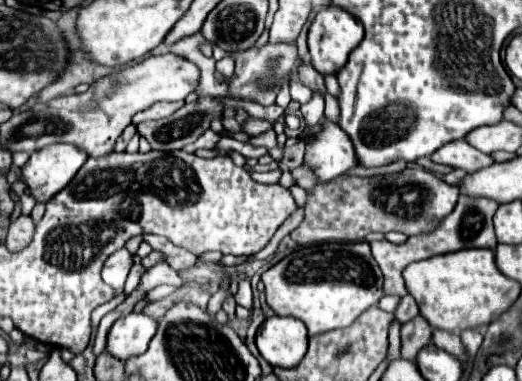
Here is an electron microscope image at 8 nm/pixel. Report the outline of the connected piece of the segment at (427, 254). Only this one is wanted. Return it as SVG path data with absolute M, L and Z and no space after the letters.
M460 196L452 214L442 218L442 222L432 232L410 236L404 244L392 244L388 240L370 242L372 254L384 274L384 294L394 294L400 298L408 294L402 272L408 264L412 264L416 260L426 260L436 254L448 254L448 252L456 252L462 248L490 248L490 250L494 250L498 244L496 236L494 236L494 228L492 228L492 216L494 216L496 208L498 208L498 202L494 202L494 200L486 200L486 198L472 200L468 196Z

